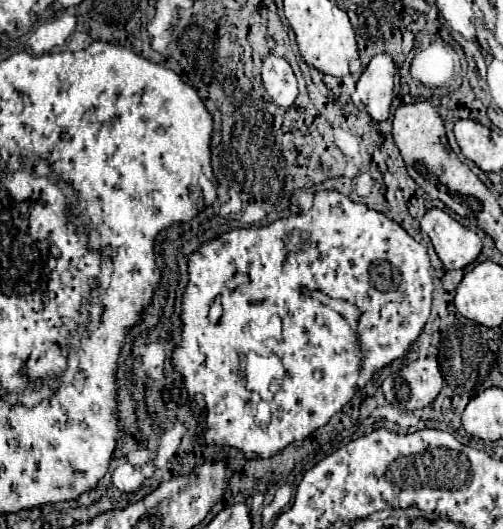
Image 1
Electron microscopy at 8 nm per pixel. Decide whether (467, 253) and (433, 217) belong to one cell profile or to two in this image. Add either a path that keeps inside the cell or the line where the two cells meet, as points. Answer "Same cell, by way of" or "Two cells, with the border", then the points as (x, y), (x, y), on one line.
Same cell, by way of (452, 234)

